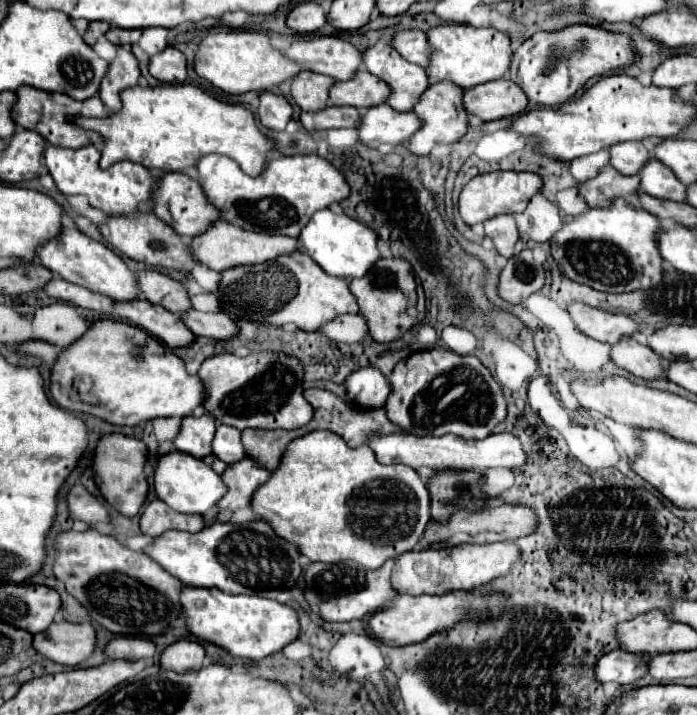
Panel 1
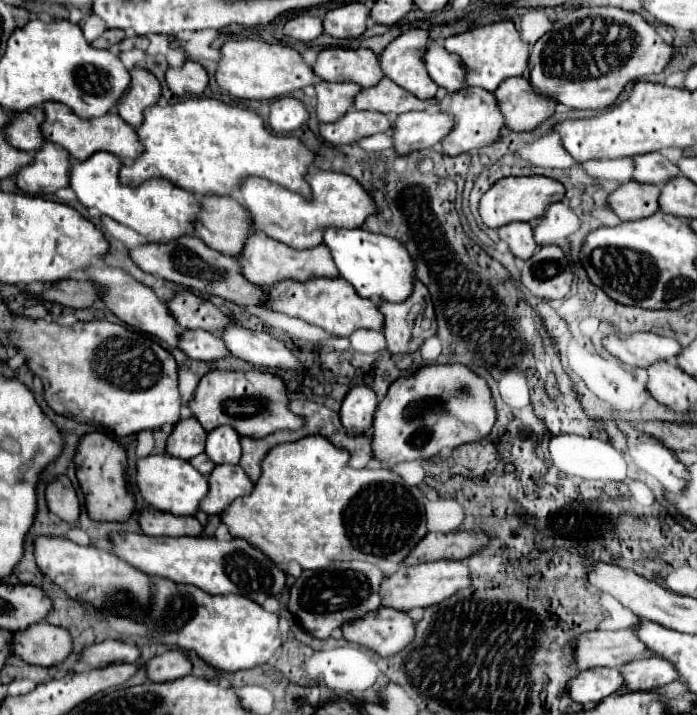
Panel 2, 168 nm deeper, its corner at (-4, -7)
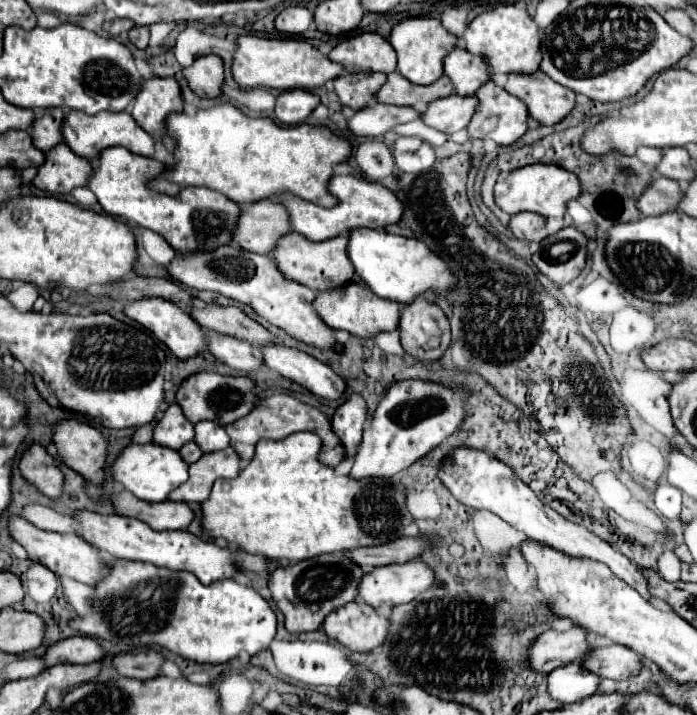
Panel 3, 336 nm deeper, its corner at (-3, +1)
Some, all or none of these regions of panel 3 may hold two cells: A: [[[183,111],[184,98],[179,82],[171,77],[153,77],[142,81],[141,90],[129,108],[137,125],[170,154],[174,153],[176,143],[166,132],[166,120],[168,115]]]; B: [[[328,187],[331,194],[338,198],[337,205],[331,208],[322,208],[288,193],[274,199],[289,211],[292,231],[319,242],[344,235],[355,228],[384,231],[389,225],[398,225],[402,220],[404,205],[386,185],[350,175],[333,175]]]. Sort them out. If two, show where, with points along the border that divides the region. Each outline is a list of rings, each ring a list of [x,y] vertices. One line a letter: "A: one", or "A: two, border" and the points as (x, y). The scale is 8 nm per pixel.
A: one
B: one

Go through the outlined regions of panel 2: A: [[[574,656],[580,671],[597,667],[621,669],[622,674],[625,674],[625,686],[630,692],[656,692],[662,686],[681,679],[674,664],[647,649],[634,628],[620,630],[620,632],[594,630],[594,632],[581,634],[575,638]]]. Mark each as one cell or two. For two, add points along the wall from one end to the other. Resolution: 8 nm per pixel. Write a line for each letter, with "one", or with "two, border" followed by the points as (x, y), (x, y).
A: two, border (656, 656), (629, 661), (621, 669)

